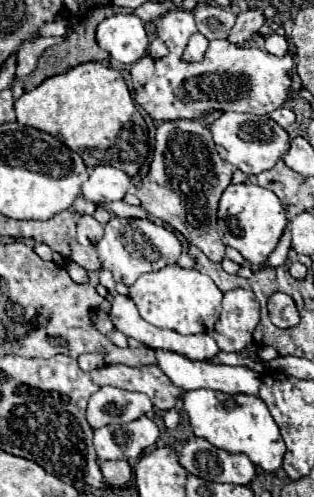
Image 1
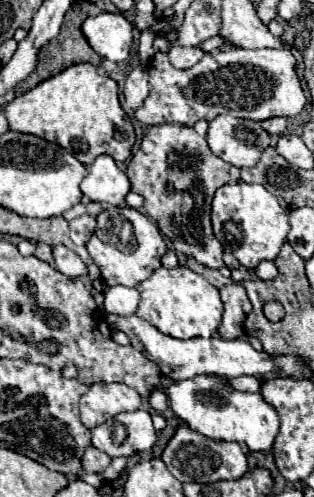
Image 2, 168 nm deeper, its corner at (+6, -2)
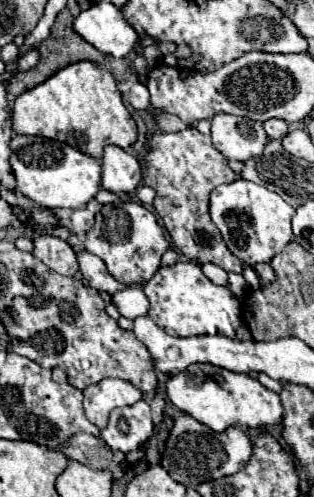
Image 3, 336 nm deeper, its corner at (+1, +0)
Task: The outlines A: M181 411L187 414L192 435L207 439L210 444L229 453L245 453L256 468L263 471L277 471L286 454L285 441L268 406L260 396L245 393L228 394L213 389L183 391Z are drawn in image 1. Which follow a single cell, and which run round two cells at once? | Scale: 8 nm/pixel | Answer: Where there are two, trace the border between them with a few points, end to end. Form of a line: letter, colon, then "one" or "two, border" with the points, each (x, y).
A: one

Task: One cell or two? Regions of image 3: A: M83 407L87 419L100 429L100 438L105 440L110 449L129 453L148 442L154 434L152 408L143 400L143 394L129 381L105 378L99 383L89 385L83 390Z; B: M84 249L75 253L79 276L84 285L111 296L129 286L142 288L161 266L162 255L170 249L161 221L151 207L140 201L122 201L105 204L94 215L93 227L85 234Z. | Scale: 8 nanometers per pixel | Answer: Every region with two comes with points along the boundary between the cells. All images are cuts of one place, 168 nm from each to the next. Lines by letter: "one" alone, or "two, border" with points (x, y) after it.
A: two, border (142, 398), (125, 406), (116, 406), (110, 412), (102, 430)
B: two, border (84, 249), (98, 256), (115, 279), (128, 284), (134, 281), (142, 283)

